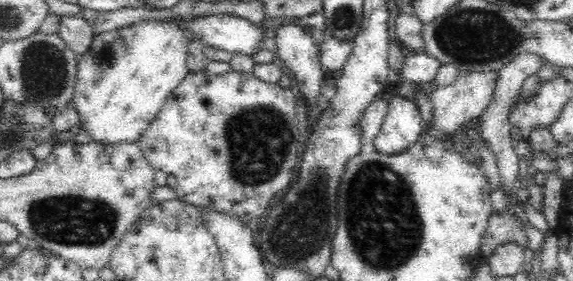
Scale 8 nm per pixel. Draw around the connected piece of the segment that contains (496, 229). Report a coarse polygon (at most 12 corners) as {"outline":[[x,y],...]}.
{"outline":[[505,210],[490,216],[482,239],[484,263],[499,245],[529,243],[522,223]]}

